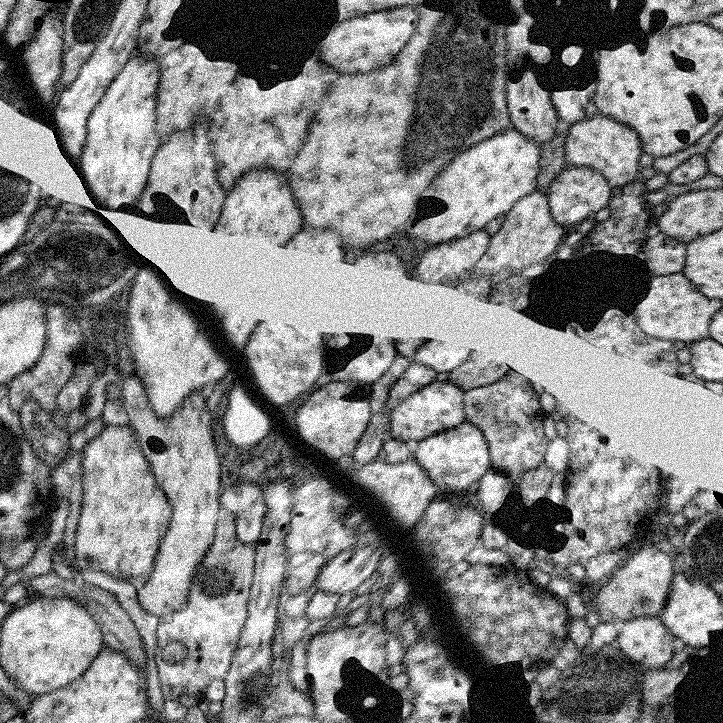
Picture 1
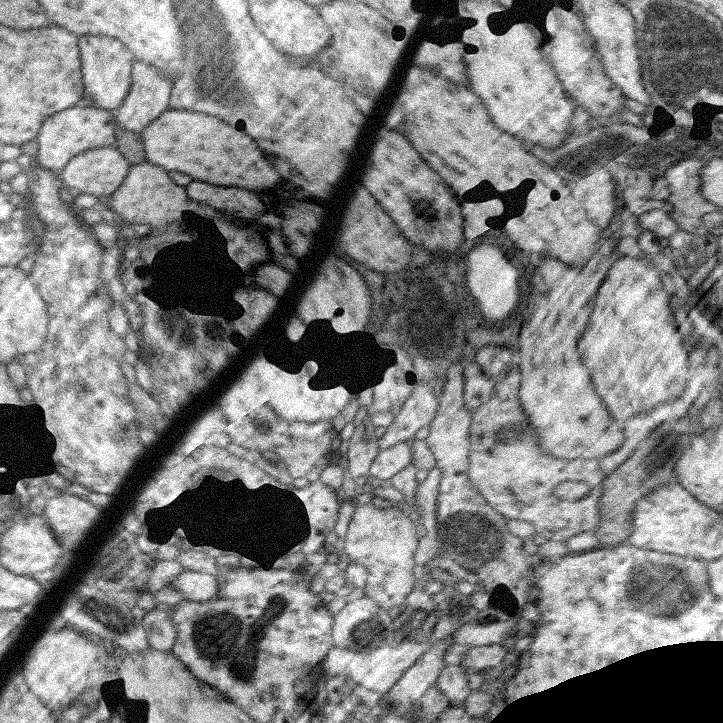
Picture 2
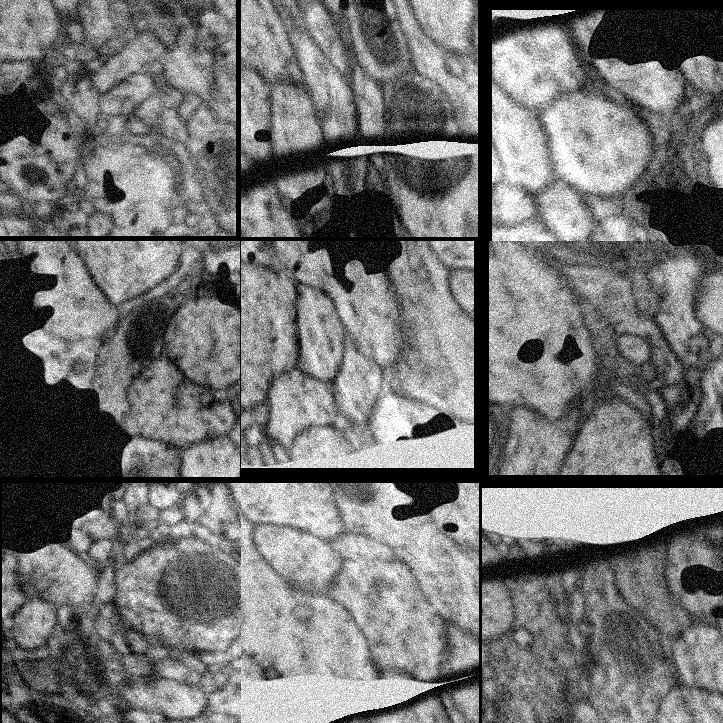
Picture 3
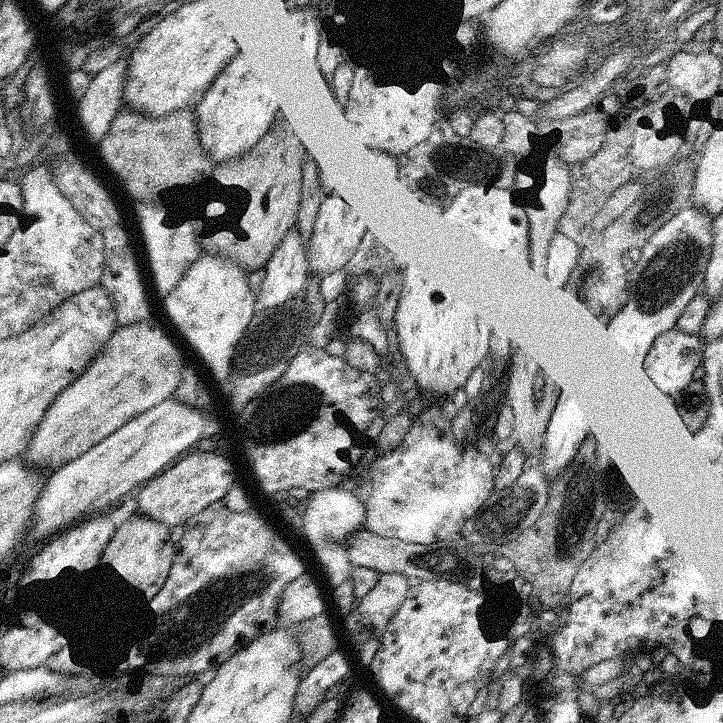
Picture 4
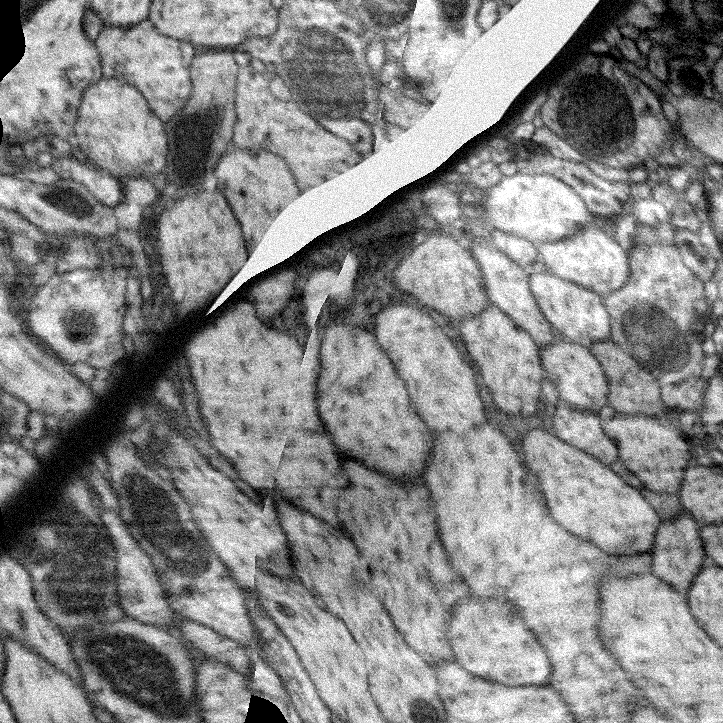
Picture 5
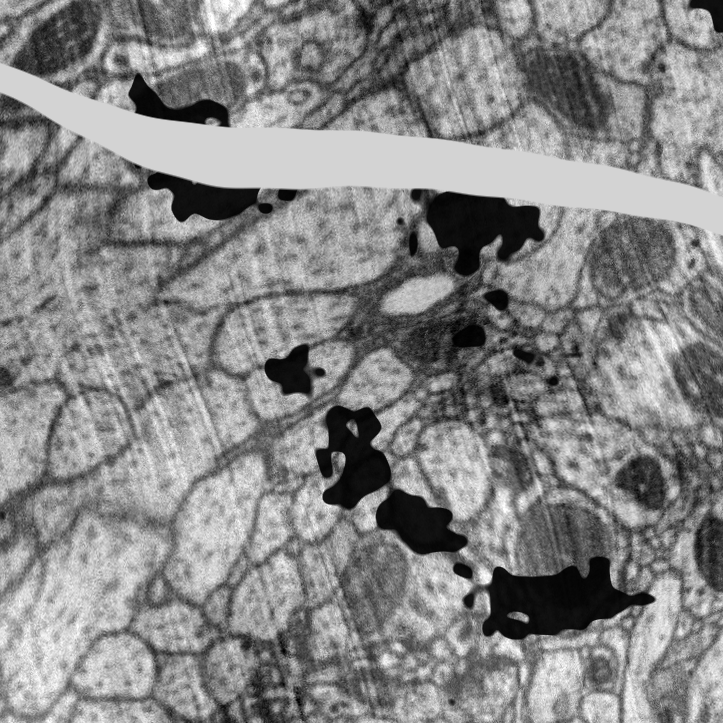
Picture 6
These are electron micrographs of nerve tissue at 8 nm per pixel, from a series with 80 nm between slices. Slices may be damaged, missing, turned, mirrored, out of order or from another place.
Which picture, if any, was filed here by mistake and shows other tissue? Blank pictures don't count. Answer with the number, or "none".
4

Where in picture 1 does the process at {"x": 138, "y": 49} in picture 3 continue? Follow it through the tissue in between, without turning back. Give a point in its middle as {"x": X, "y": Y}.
{"x": 307, "y": 530}

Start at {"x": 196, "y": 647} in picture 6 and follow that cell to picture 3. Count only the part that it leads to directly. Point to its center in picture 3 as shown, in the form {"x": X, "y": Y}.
{"x": 353, "y": 397}

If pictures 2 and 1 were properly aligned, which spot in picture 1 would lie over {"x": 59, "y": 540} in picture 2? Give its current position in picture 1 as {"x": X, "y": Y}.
{"x": 660, "y": 607}

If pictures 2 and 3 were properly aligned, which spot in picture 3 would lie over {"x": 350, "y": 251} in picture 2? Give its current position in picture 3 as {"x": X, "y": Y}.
{"x": 626, "y": 87}

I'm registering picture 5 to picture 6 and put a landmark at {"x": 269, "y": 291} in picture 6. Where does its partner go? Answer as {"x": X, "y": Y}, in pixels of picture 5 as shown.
{"x": 308, "y": 403}

